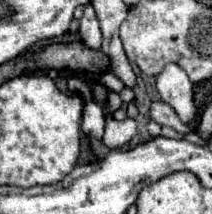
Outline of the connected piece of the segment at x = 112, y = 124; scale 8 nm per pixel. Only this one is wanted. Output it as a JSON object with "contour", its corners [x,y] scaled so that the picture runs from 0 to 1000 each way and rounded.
{"contour":[[[500,547],[500,603],[491,603],[491,678],[519,696],[547,696],[566,678],[594,678],[642,631],[642,565],[585,556],[547,565],[528,547]]]}

